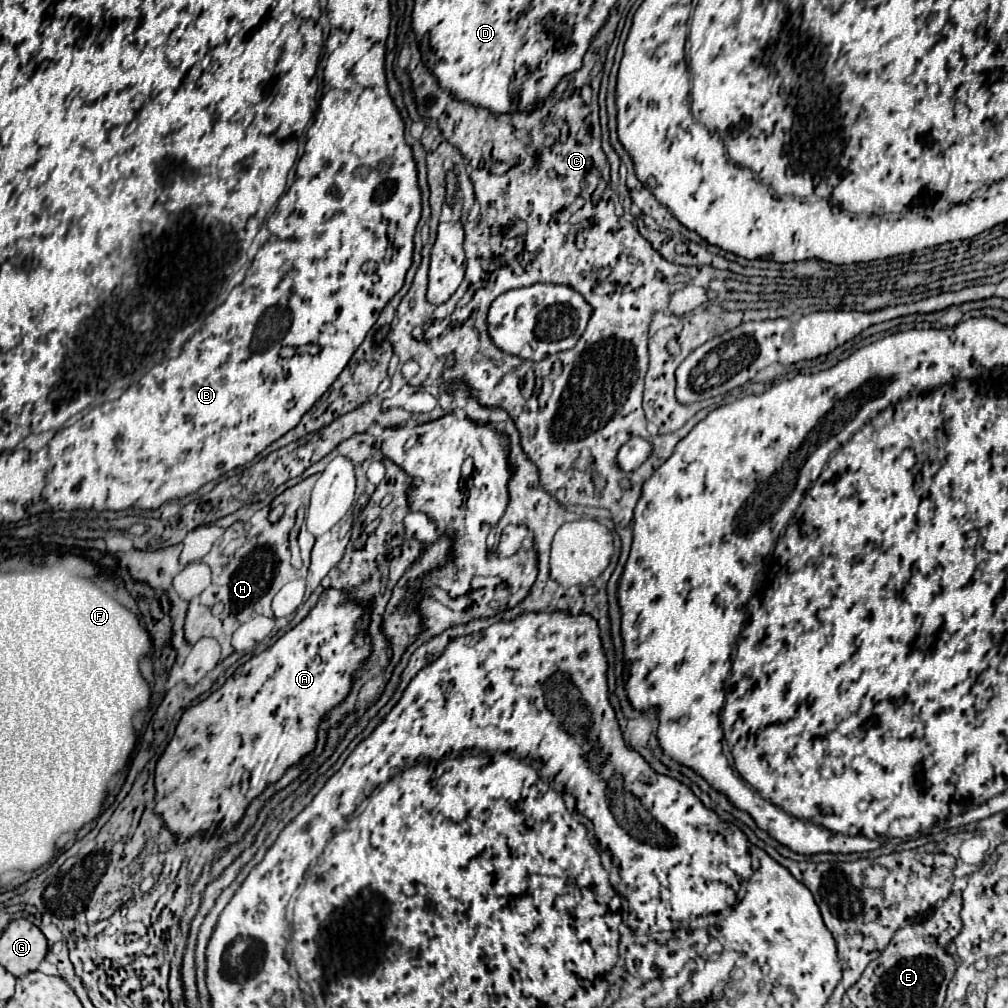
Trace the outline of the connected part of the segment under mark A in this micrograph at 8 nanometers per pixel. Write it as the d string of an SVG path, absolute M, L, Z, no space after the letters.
M328 589L308 617L282 635L270 649L252 657L206 701L184 711L172 741L156 765L156 813L166 821L166 827L180 843L200 831L216 825L232 827L242 815L250 799L264 791L268 783L278 781L284 771L298 763L316 747L316 727L324 713L342 703L352 687L352 675L360 669L370 653L368 647L356 647L356 621L368 611L350 601L344 591Z

